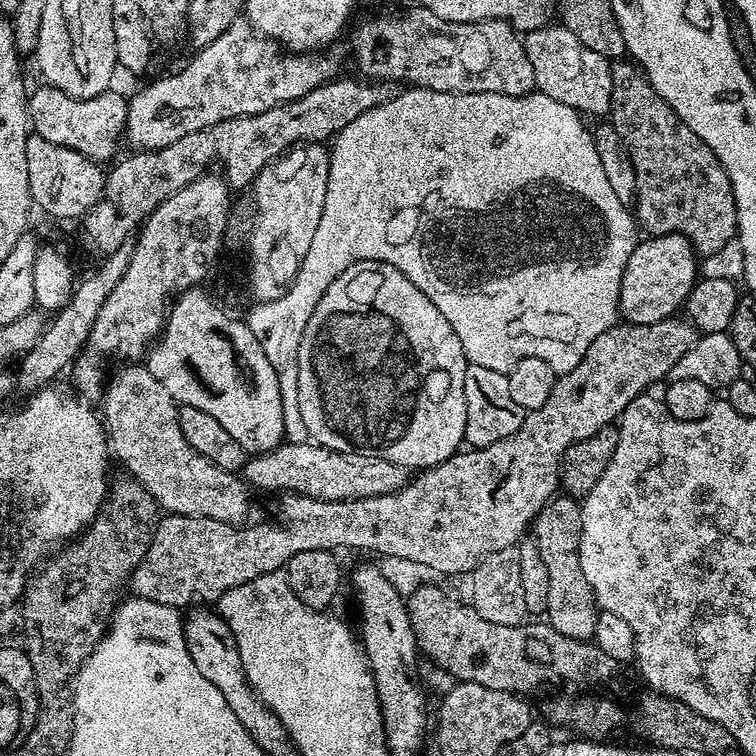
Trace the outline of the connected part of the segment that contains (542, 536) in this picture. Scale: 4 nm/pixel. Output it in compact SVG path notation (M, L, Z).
M572 498L560 499L549 500L530 528L546 566L546 623L565 640L588 642L592 640L598 605L580 569L580 504Z

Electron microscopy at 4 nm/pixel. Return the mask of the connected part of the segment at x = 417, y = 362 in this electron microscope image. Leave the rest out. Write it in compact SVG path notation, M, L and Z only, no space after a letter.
M362 260L348 265L344 273L322 294L310 322L306 326L306 334L302 338L302 346L298 350L298 410L302 410L302 422L306 422L309 437L323 448L335 452L346 452L357 456L382 458L386 462L400 464L406 469L427 470L435 468L437 464L446 462L451 456L461 451L465 443L466 430L466 398L464 397L464 383L469 362L464 356L462 342L458 342L458 334L454 334L454 326L442 318L442 310L406 278L396 268L382 264L379 260Z

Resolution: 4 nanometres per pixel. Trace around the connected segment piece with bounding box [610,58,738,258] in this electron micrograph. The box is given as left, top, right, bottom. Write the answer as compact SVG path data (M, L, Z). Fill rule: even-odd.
M620 58L611 65L612 106L610 123L624 147L624 155L634 166L636 175L636 198L634 220L639 231L654 236L684 236L692 244L697 257L705 258L722 250L726 242L737 239L736 203L734 190L726 170L718 162L714 150L674 114L674 110L654 90L643 72L631 59Z

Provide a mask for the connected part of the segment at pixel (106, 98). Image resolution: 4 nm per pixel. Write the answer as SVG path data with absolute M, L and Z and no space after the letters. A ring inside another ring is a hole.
M40 86L36 93L29 95L26 100L28 106L28 118L30 128L33 133L46 138L47 142L52 142L60 147L72 148L86 157L96 158L103 148L115 146L115 140L122 136L127 122L128 100L120 97L116 90L109 90L98 94L89 100L78 100L62 94L62 90L51 86Z

